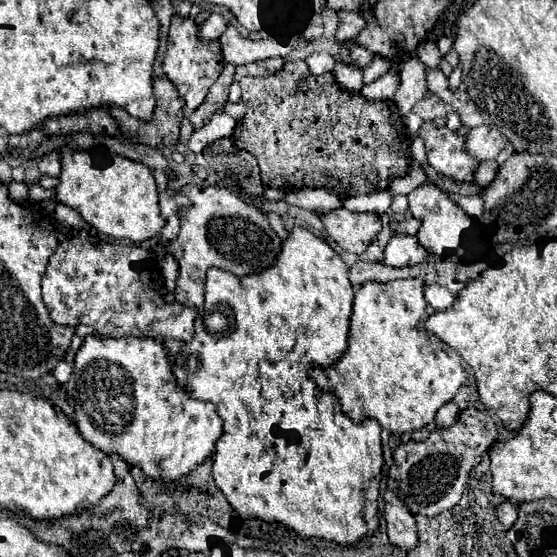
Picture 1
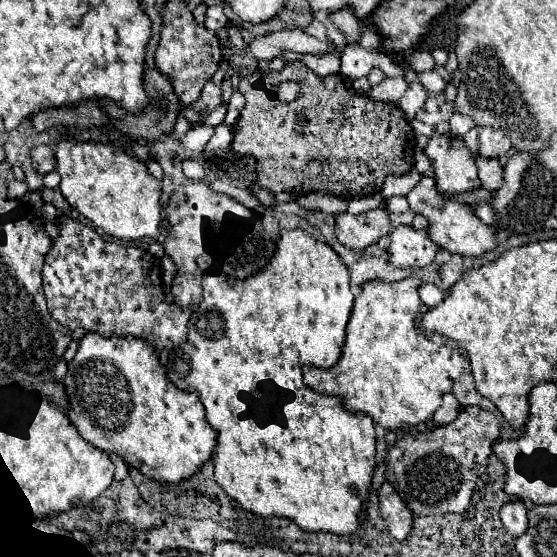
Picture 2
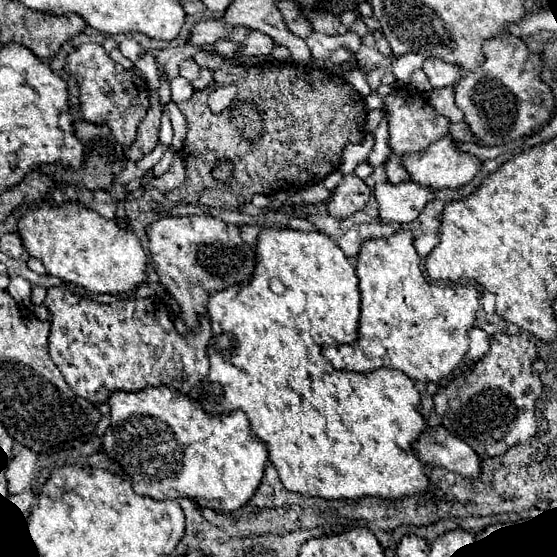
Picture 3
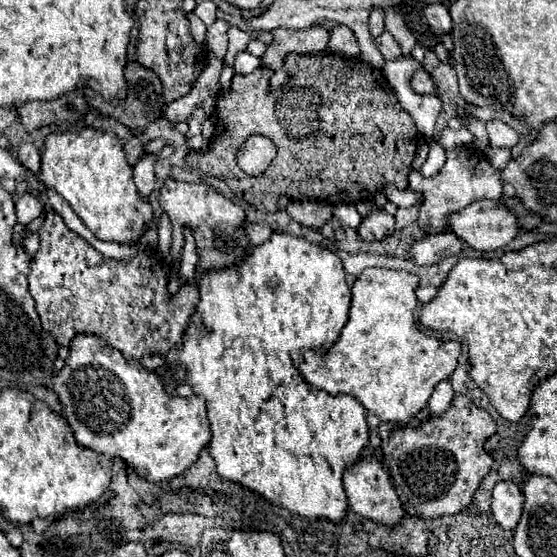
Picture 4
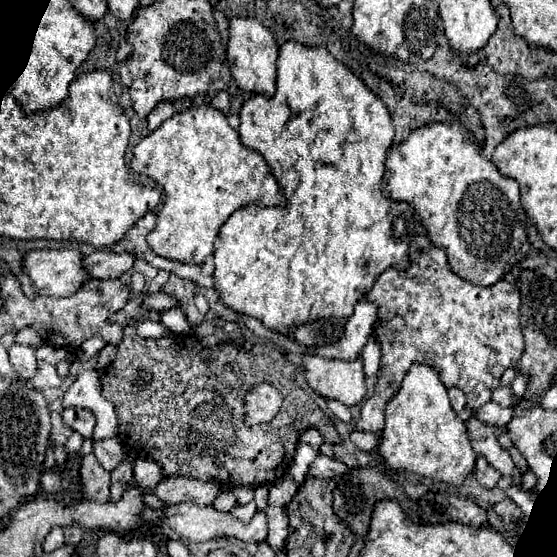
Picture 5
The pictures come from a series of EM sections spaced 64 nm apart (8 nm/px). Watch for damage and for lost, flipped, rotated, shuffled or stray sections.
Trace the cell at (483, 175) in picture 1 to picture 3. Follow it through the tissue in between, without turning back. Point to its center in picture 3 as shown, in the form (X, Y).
(443, 99)

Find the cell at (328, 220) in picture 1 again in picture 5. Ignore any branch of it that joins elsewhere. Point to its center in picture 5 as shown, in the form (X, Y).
(157, 301)

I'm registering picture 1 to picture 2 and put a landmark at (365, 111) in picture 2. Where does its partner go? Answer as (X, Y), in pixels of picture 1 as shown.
(363, 106)

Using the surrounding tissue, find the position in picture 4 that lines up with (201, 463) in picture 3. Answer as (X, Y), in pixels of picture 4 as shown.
(146, 432)

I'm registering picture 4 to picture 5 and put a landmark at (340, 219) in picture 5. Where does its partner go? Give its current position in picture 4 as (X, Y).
(237, 360)

